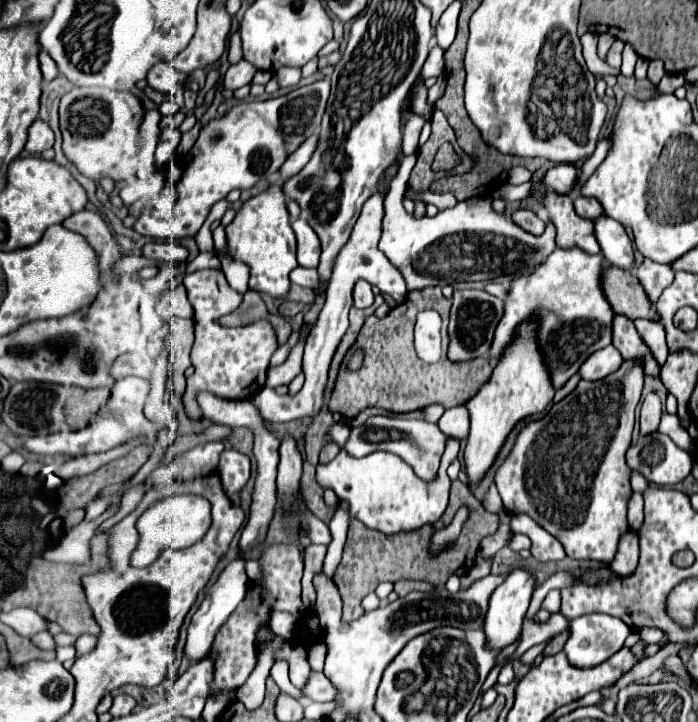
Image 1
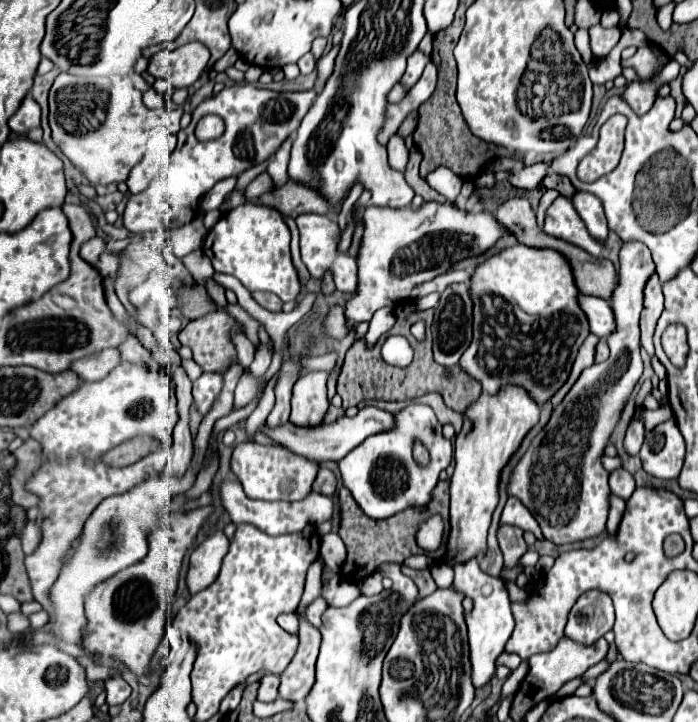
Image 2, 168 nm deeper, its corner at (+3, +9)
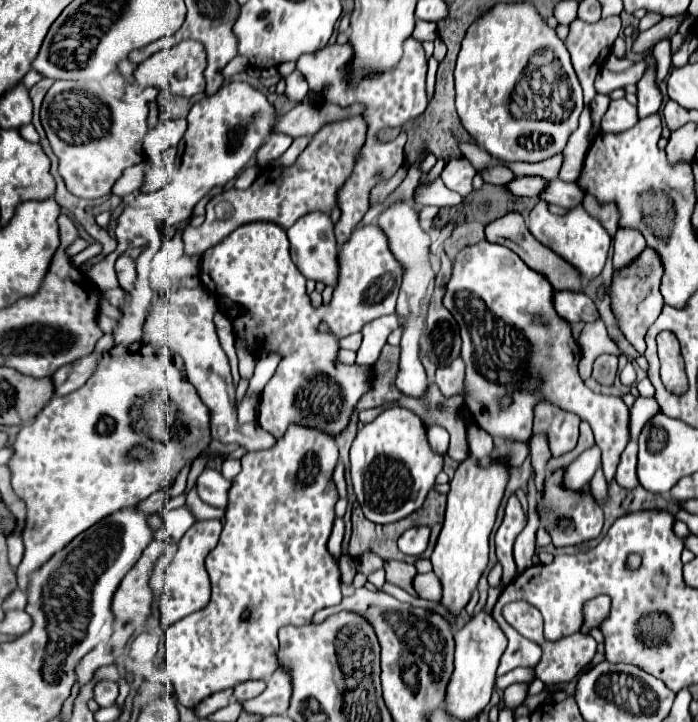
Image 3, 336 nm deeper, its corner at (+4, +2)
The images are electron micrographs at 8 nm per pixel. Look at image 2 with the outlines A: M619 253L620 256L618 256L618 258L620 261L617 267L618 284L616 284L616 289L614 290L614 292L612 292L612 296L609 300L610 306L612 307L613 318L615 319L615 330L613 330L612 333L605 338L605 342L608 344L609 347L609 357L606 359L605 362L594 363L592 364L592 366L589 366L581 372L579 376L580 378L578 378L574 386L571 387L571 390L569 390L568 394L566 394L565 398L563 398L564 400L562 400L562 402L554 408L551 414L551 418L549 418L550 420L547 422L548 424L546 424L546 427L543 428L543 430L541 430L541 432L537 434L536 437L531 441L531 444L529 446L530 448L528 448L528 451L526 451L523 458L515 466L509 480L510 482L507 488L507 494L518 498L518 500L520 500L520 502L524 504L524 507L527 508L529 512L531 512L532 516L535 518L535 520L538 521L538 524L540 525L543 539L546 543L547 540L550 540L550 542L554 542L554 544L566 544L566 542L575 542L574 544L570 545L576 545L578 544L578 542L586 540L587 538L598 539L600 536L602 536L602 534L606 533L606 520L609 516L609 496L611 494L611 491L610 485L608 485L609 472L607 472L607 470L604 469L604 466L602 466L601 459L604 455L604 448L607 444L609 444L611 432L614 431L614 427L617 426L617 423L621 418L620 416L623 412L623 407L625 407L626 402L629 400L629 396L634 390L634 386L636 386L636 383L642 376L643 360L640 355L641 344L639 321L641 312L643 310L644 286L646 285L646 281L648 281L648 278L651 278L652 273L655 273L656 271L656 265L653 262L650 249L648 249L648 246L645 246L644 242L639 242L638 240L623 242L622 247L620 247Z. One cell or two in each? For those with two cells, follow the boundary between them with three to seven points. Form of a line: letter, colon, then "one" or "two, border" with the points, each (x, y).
A: one

